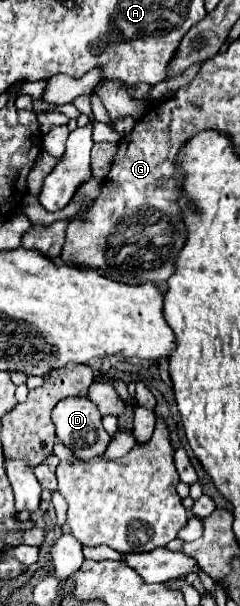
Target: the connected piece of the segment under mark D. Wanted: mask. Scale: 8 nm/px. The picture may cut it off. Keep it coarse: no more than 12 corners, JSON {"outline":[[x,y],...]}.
{"outline":[[63,398],[51,418],[75,458],[91,460],[111,436],[89,398]]}

